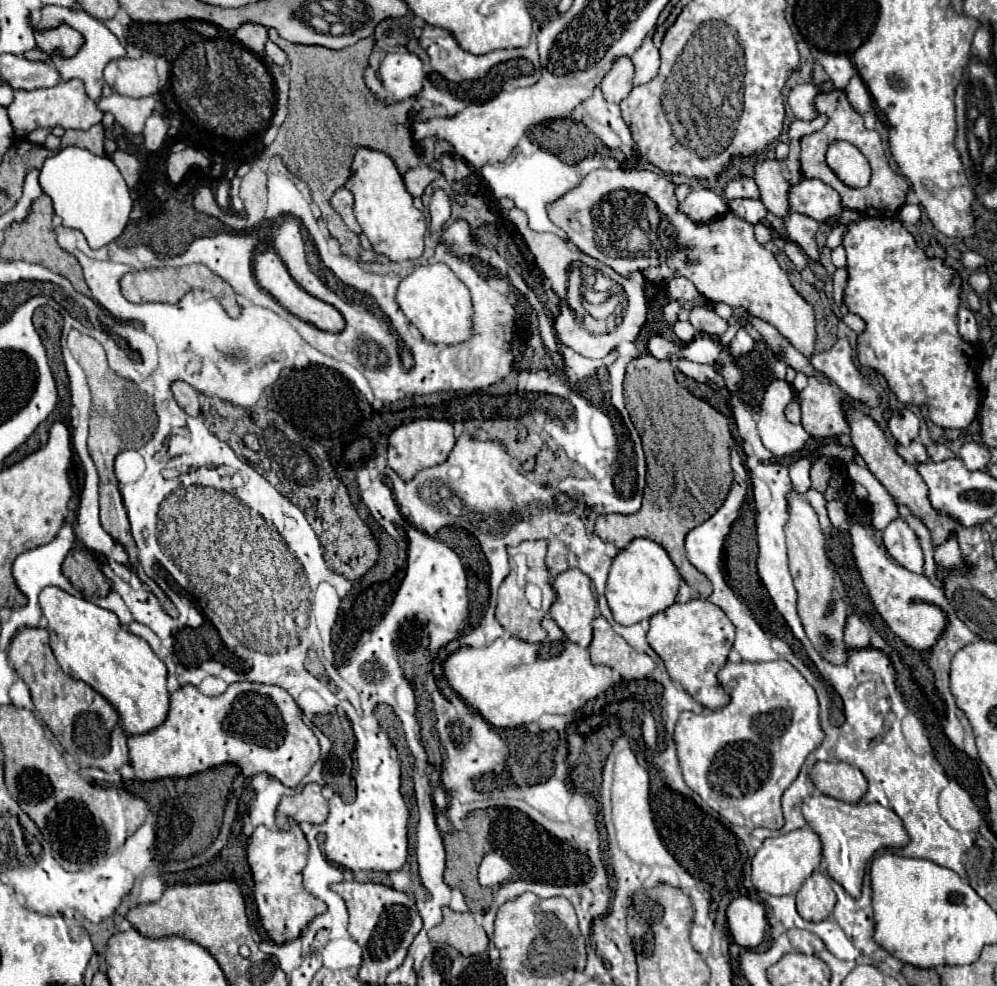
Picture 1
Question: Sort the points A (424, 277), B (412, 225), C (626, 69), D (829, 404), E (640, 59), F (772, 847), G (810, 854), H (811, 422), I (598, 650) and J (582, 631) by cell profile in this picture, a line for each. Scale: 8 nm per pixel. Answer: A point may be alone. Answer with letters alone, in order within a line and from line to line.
A
B
C
D H
E
F G
I
J

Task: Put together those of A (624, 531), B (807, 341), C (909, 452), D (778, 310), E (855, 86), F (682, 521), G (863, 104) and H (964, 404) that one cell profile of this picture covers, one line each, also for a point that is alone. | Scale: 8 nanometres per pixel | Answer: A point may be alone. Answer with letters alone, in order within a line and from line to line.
A F
B D
C
E G
H

